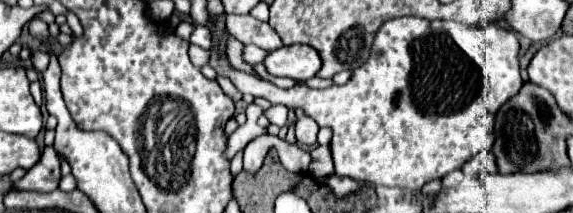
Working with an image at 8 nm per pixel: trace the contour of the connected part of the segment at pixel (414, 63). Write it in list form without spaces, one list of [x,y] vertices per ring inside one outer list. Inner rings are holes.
[[[402,17],[402,19],[386,21],[386,25],[382,25],[382,29],[378,31],[378,35],[374,39],[374,47],[372,47],[368,63],[358,67],[358,69],[354,69],[348,83],[344,83],[340,87],[328,87],[328,89],[310,89],[304,83],[300,83],[300,85],[296,85],[292,89],[280,89],[280,87],[276,87],[276,85],[268,83],[268,81],[262,81],[262,79],[254,77],[254,75],[248,75],[244,71],[230,69],[230,65],[226,61],[226,37],[228,37],[228,33],[220,39],[220,49],[212,51],[212,57],[210,57],[210,65],[218,71],[218,75],[228,77],[240,89],[240,93],[250,93],[254,97],[264,97],[272,105],[286,105],[288,109],[302,109],[320,127],[330,127],[332,133],[334,133],[332,141],[330,141],[330,149],[332,149],[332,157],[334,157],[336,175],[350,177],[350,179],[360,181],[360,183],[376,183],[376,185],[386,185],[386,187],[406,187],[406,189],[418,191],[428,181],[442,179],[450,171],[460,169],[468,159],[478,155],[482,149],[492,149],[494,139],[496,139],[494,137],[494,117],[496,117],[498,109],[510,97],[514,97],[522,87],[522,77],[520,77],[520,71],[518,71],[518,49],[520,49],[518,39],[516,39],[516,35],[512,31],[508,31],[508,29],[496,25],[496,23],[466,25],[466,23],[458,23],[458,21],[428,21],[428,19],[418,19],[418,17]]]

